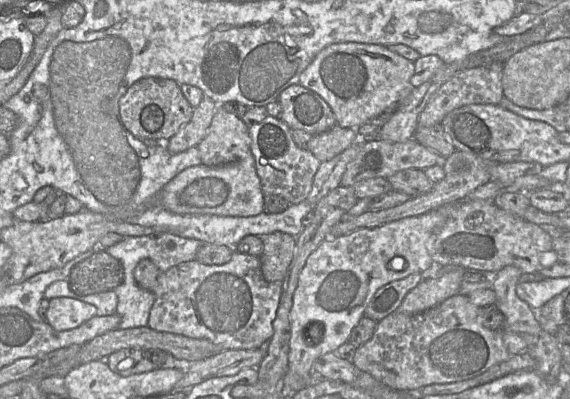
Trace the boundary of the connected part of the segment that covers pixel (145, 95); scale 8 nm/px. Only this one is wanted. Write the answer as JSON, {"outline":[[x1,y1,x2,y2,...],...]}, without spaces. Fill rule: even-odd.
{"outline":[[144,77,133,83,119,100,119,116,124,127,136,138,168,141,193,115,194,108,183,95,180,85,172,79,156,77]]}

